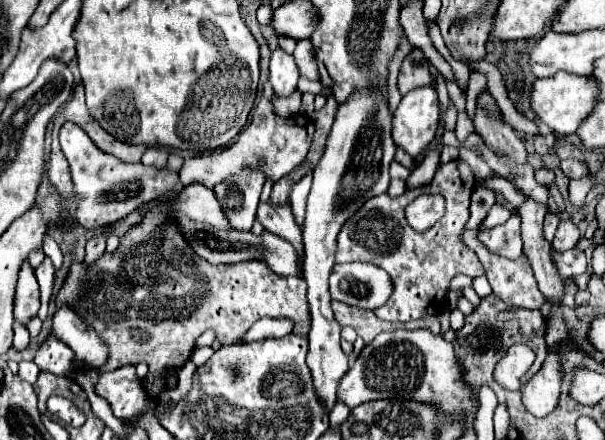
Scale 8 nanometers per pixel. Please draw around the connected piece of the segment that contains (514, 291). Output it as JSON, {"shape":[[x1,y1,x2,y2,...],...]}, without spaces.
{"shape":[[464,230,462,239,464,243,473,250,483,268,485,268,485,276,493,288,493,294,499,296,505,304,509,306,519,306,519,308,539,308,541,304,547,302,547,298,539,292,537,288,537,282,535,282,535,276,533,276,533,270,529,266,529,260,523,256,519,260,507,260,507,258,501,257,497,254,489,252,486,247,478,241,477,230]]}

